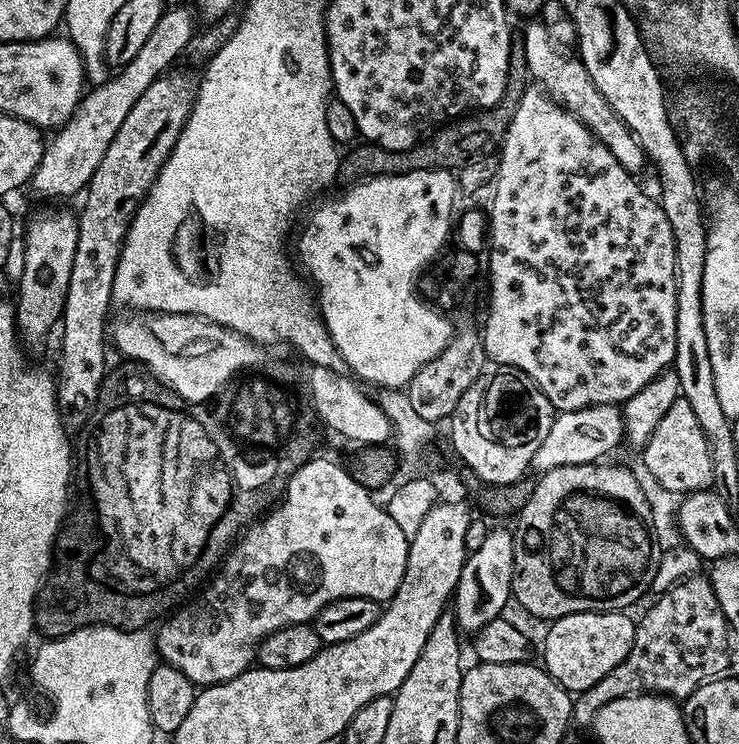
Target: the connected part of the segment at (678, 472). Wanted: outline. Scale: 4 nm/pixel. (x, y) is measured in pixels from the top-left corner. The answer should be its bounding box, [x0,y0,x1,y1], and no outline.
[642,398,713,494]

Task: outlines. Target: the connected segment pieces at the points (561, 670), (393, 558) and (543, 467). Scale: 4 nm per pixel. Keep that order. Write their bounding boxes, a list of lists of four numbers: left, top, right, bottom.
[[542,611,636,694],[154,459,409,684],[531,404,624,474]]

